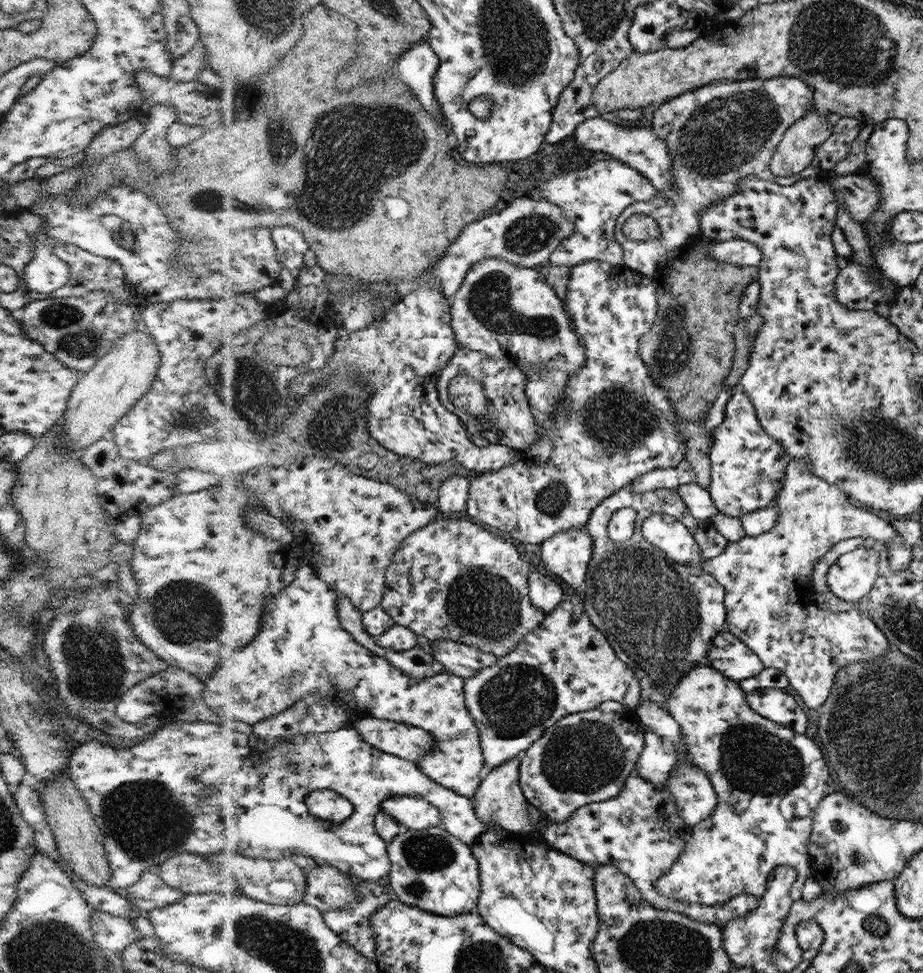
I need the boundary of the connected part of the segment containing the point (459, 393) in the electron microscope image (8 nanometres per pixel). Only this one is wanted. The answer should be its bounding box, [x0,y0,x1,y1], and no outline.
[450,376,486,416]

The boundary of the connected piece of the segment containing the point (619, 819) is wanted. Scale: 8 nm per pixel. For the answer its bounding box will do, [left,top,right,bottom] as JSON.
[535,773,759,928]

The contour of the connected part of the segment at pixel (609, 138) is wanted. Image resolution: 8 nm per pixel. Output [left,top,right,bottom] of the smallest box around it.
[574,117,674,191]

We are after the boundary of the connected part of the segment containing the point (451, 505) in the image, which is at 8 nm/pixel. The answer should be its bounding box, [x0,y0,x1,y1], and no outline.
[437,472,471,514]

